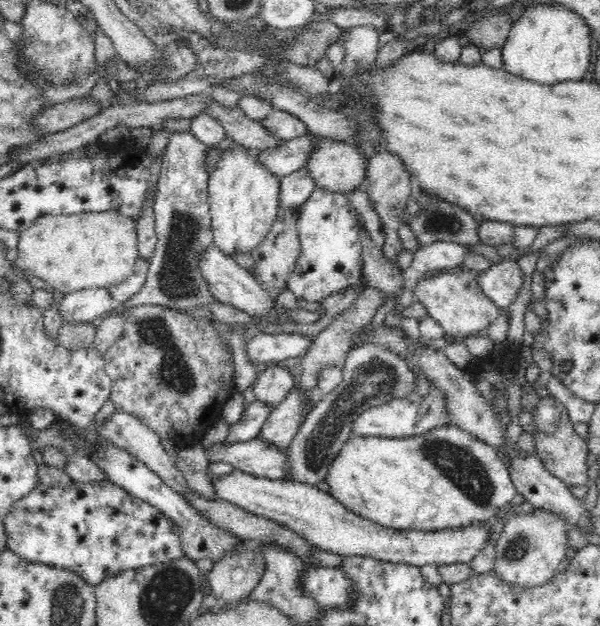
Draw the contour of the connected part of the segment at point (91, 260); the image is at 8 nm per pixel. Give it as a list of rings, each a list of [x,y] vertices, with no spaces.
[[[116,211],[44,215],[21,232],[18,258],[30,274],[64,295],[86,288],[108,288],[132,276],[141,258],[136,224]]]

